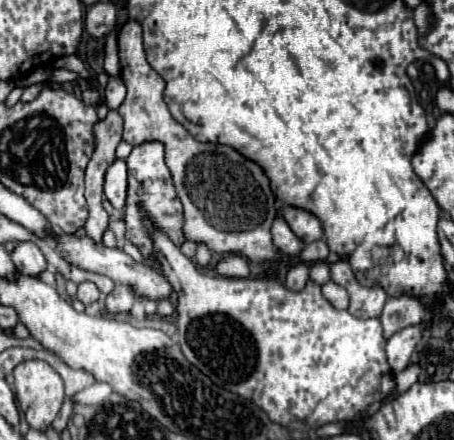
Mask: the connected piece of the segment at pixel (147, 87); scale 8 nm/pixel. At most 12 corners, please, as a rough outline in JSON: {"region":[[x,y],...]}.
{"region":[[141,25],[117,35],[129,145],[161,141],[185,239],[257,265],[277,207],[265,171],[193,139],[163,101]]}

